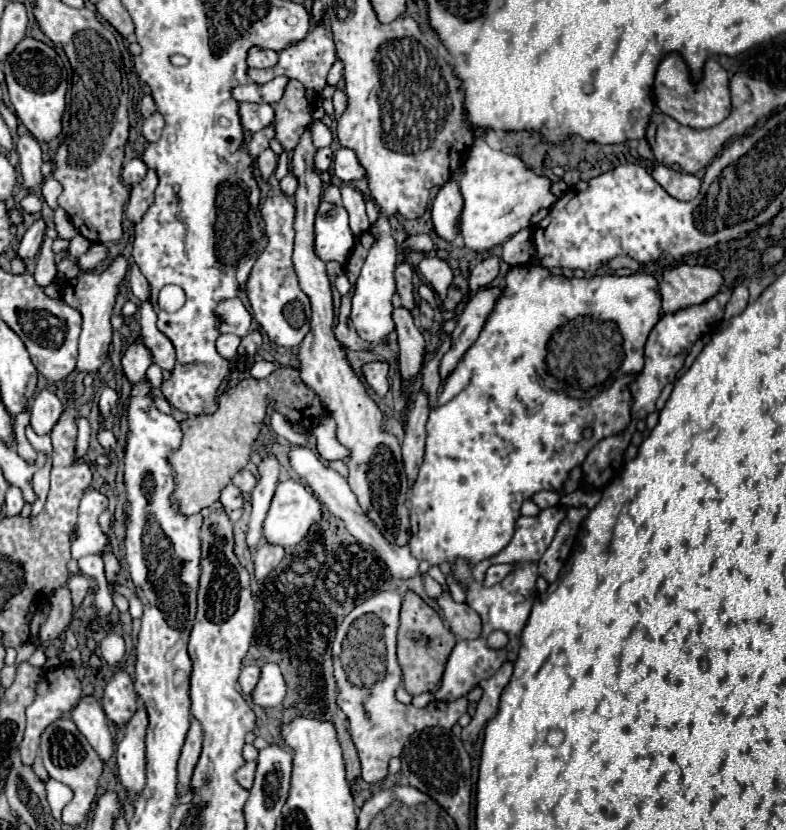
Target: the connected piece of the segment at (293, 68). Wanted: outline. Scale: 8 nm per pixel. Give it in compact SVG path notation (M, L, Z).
M320 24L316 28L310 30L308 38L304 38L302 42L296 42L296 44L290 44L288 48L284 48L280 54L278 54L278 62L276 66L272 68L264 68L264 70L256 70L256 68L248 68L248 78L256 84L264 84L268 80L272 80L274 76L286 76L286 78L296 78L300 80L312 94L314 94L314 102L310 104L312 106L312 116L322 120L326 116L324 108L322 108L322 88L326 86L326 74L328 70L332 68L334 64L334 58L336 58L336 50L332 46L332 38L330 38L330 32L326 34L326 26Z

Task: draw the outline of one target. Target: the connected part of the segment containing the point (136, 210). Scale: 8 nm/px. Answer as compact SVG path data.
M150 170L140 184L134 184L130 188L130 198L128 198L128 204L126 204L126 218L132 224L138 224L142 220L142 216L146 214L146 210L152 206L156 186L158 186L156 172Z

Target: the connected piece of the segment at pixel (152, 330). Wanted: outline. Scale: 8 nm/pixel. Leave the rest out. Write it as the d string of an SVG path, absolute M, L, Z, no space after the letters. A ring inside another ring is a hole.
M144 302L140 306L140 336L144 346L150 350L152 360L162 368L162 370L172 370L174 362L176 362L176 352L172 342L168 342L168 338L164 334L160 334L160 330L156 330L156 312L152 310L150 302Z

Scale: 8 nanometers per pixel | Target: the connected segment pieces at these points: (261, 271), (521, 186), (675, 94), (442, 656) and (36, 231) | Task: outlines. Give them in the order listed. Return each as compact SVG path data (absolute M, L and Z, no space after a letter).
M274 194L260 206L260 216L264 220L268 244L258 256L246 280L246 294L254 312L256 322L268 334L270 342L286 348L298 348L310 330L310 300L300 290L294 266L292 266L292 246L294 246L294 206L284 194Z
M476 138L470 148L460 190L464 208L458 220L458 230L464 246L476 252L490 250L512 234L528 228L530 218L540 208L550 208L556 200L556 196L550 192L548 178L534 174L518 156L492 150L482 138Z
M672 52L662 60L662 64L658 66L658 72L656 72L656 80L654 80L656 102L658 102L658 108L664 114L672 116L674 120L678 120L684 126L690 126L690 128L696 128L696 130L712 128L712 126L720 124L730 114L728 82L730 82L728 72L716 60L710 58L704 64L704 78L698 84L694 84L682 56Z
M412 590L404 596L398 628L398 664L402 668L402 682L410 696L432 692L442 680L444 666L456 644L456 636L444 626L442 618Z
M40 218L40 220L36 220L36 222L26 230L26 234L22 236L20 246L18 246L18 250L16 250L16 256L18 256L20 260L36 258L36 254L40 252L40 246L42 246L44 228L46 228L46 224L44 224L44 220Z

